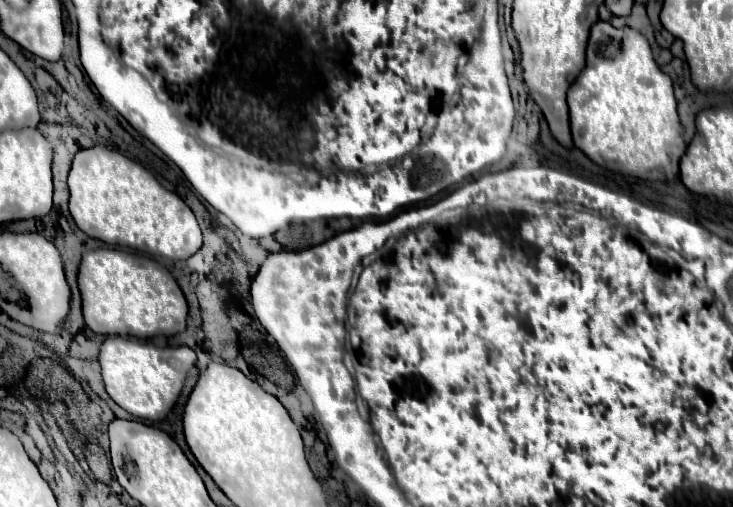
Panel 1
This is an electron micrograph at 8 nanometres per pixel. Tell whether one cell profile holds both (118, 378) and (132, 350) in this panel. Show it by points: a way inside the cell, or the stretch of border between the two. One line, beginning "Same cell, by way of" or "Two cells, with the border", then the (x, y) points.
Same cell, by way of (126, 360)

